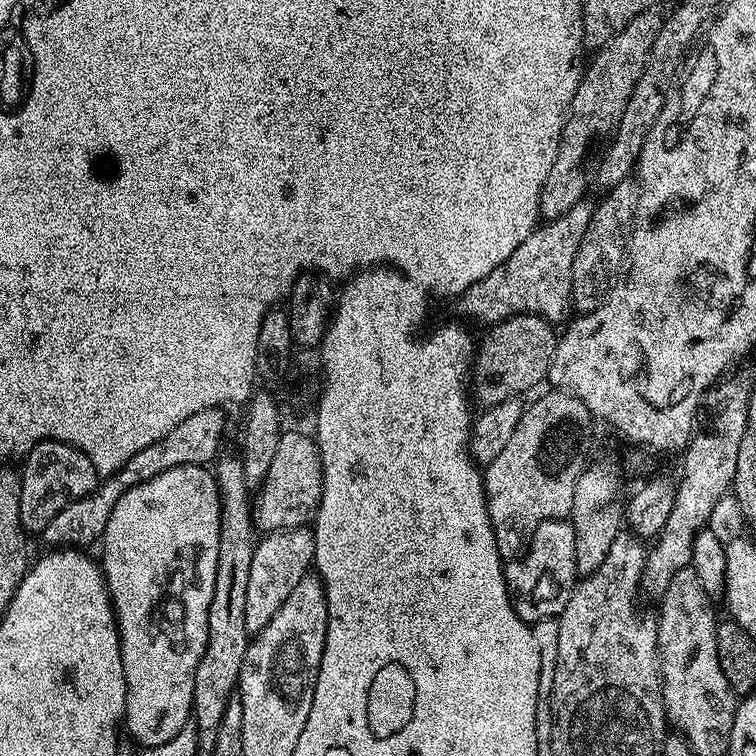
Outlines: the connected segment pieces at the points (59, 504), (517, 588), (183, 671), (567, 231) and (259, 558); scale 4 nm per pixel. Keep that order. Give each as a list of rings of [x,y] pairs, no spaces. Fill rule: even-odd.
[[[41,440],[23,457],[22,463],[20,513],[24,531],[29,534],[43,534],[54,514],[70,506],[70,502],[93,492],[98,483],[98,473],[91,458],[73,444],[64,444],[61,440]]]
[[[567,519],[542,522],[542,526],[538,526],[538,530],[534,530],[522,558],[512,558],[507,561],[506,579],[518,618],[525,620],[529,626],[539,623],[540,620],[559,617],[566,602],[570,602],[572,591],[575,590],[578,583],[576,559],[574,558],[574,530],[571,523]]]
[[[183,464],[174,466],[154,478],[141,484],[135,484],[114,506],[110,514],[110,522],[106,522],[106,530],[102,537],[104,543],[104,560],[102,571],[108,587],[108,597],[112,599],[112,611],[116,613],[116,627],[120,630],[120,649],[122,650],[122,666],[126,678],[126,702],[124,703],[123,723],[132,731],[134,739],[140,743],[141,749],[162,746],[162,742],[170,742],[178,730],[189,727],[194,698],[194,670],[198,670],[198,662],[206,650],[208,637],[208,615],[210,614],[210,598],[214,598],[214,578],[218,574],[218,538],[220,537],[220,488],[211,467],[203,464]]]
[[[585,198],[579,200],[566,214],[562,214],[557,220],[541,223],[498,266],[498,270],[490,270],[486,278],[474,282],[458,298],[460,312],[477,320],[483,326],[500,324],[511,316],[540,316],[549,322],[557,322],[568,312],[568,303],[572,300],[572,267],[574,266],[574,254],[578,254],[578,246],[586,234],[586,226],[592,217],[593,201]]]
[[[311,527],[286,528],[283,532],[270,532],[252,549],[250,583],[246,589],[246,630],[255,634],[263,630],[278,614],[282,602],[290,598],[290,590],[298,586],[303,576],[309,575],[316,559],[316,534]]]

